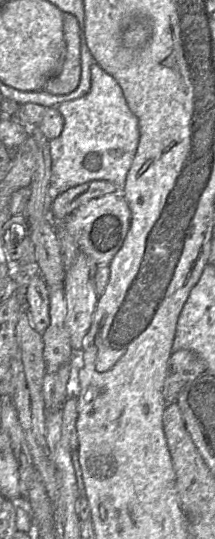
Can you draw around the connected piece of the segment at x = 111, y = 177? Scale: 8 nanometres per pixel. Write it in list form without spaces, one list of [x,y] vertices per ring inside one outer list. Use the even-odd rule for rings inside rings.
[[[94,62],[88,93],[55,107],[63,118],[63,130],[59,137],[61,155],[51,166],[49,196],[54,199],[72,187],[93,180],[110,181],[122,193],[138,147],[139,126],[117,81]]]

